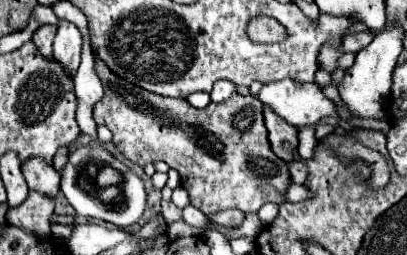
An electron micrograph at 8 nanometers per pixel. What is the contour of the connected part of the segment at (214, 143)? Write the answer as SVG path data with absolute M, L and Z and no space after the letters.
M95 56L95 72L105 88L103 98L93 108L93 120L97 122L97 126L107 126L113 132L113 144L127 160L139 166L163 160L171 168L175 168L181 174L181 186L191 196L191 204L203 214L211 216L227 208L237 208L245 214L253 214L265 202L285 202L285 190L291 182L287 162L275 156L275 152L271 150L267 128L263 124L263 104L257 96L235 94L229 102L211 102L207 108L199 110L193 108L185 98L157 96L127 82L125 78L119 78L99 56Z

